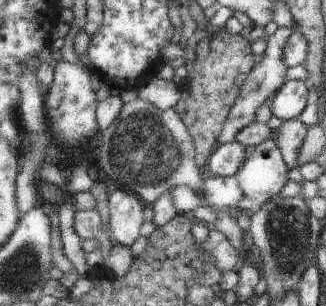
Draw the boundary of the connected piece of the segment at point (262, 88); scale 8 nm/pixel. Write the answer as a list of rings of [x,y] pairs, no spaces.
[[[295,24],[290,28],[280,27],[276,33],[270,37],[266,54],[262,57],[260,63],[254,68],[254,71],[248,76],[242,93],[234,104],[232,113],[230,114],[226,127],[221,135],[220,145],[236,142],[243,129],[258,122],[259,109],[268,103],[268,99],[270,99],[274,93],[278,94],[284,87],[284,84],[289,80],[288,77],[286,77],[286,75],[288,75],[289,67],[286,63],[285,47],[296,29],[298,29],[298,24]]]

